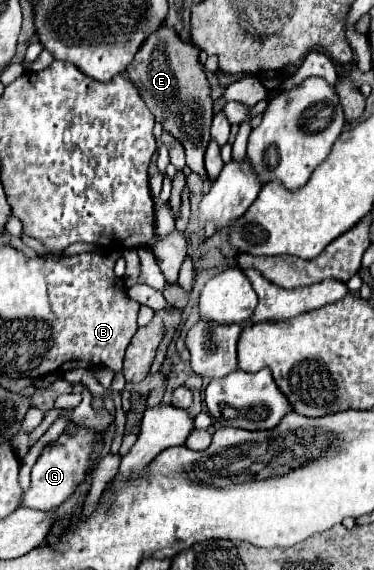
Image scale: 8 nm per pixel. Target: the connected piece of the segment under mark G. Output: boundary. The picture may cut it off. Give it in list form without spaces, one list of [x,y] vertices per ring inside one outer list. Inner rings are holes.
[[[77,427],[77,433],[73,437],[63,433],[57,441],[47,445],[43,449],[43,453],[39,455],[37,463],[33,465],[31,487],[23,493],[19,505],[29,507],[29,509],[51,509],[55,505],[61,505],[67,497],[71,497],[75,493],[75,489],[79,487],[79,483],[85,481],[85,477],[91,469],[89,467],[89,453],[91,453],[93,437],[95,437],[93,431],[89,431],[85,427]]]

